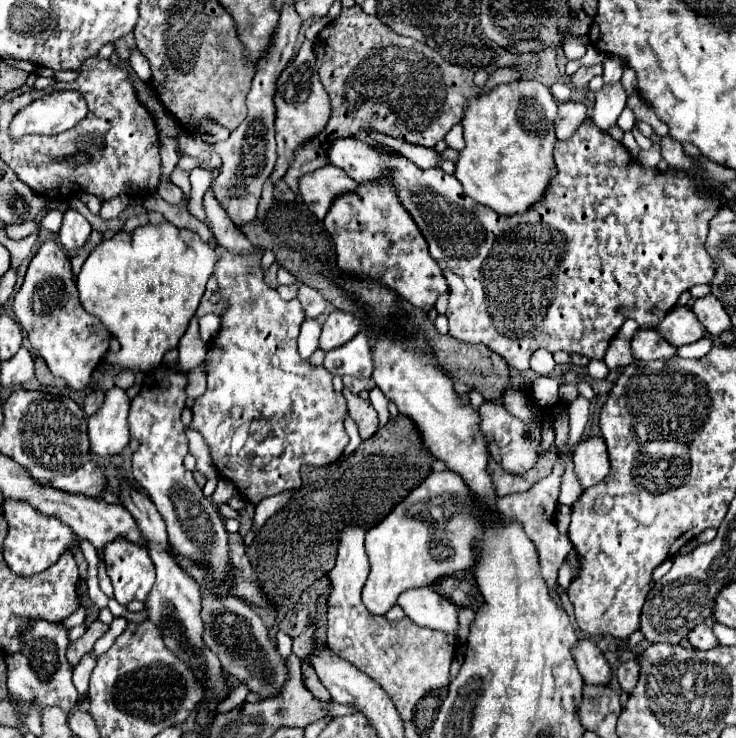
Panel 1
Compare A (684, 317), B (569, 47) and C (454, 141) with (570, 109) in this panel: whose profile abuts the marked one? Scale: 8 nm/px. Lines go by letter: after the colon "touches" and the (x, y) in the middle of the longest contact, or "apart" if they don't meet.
A: apart
B: apart
C: apart

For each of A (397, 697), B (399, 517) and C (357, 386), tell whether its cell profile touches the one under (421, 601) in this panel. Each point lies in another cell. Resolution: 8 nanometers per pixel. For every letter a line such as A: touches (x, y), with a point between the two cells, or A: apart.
A: touches (428, 627)
B: touches (410, 589)
C: apart

